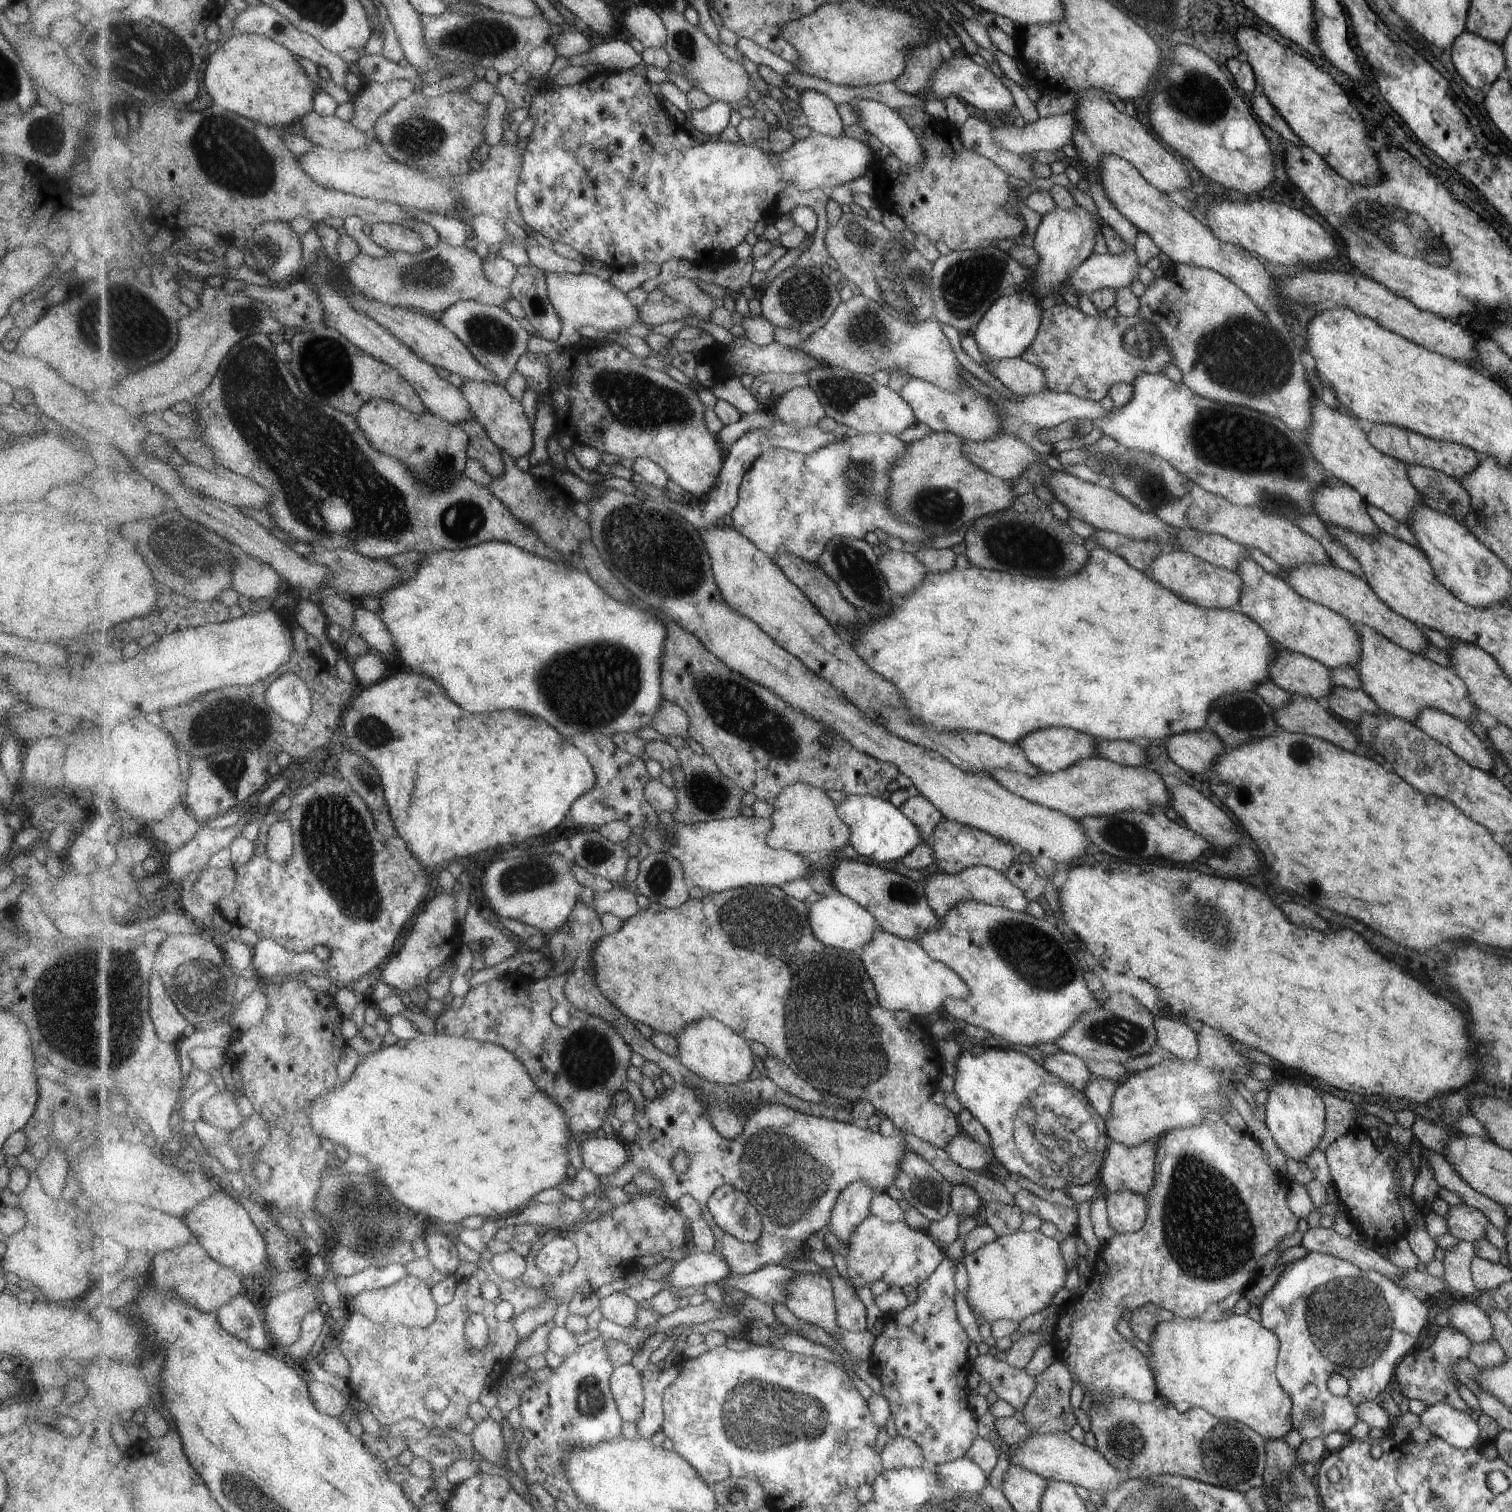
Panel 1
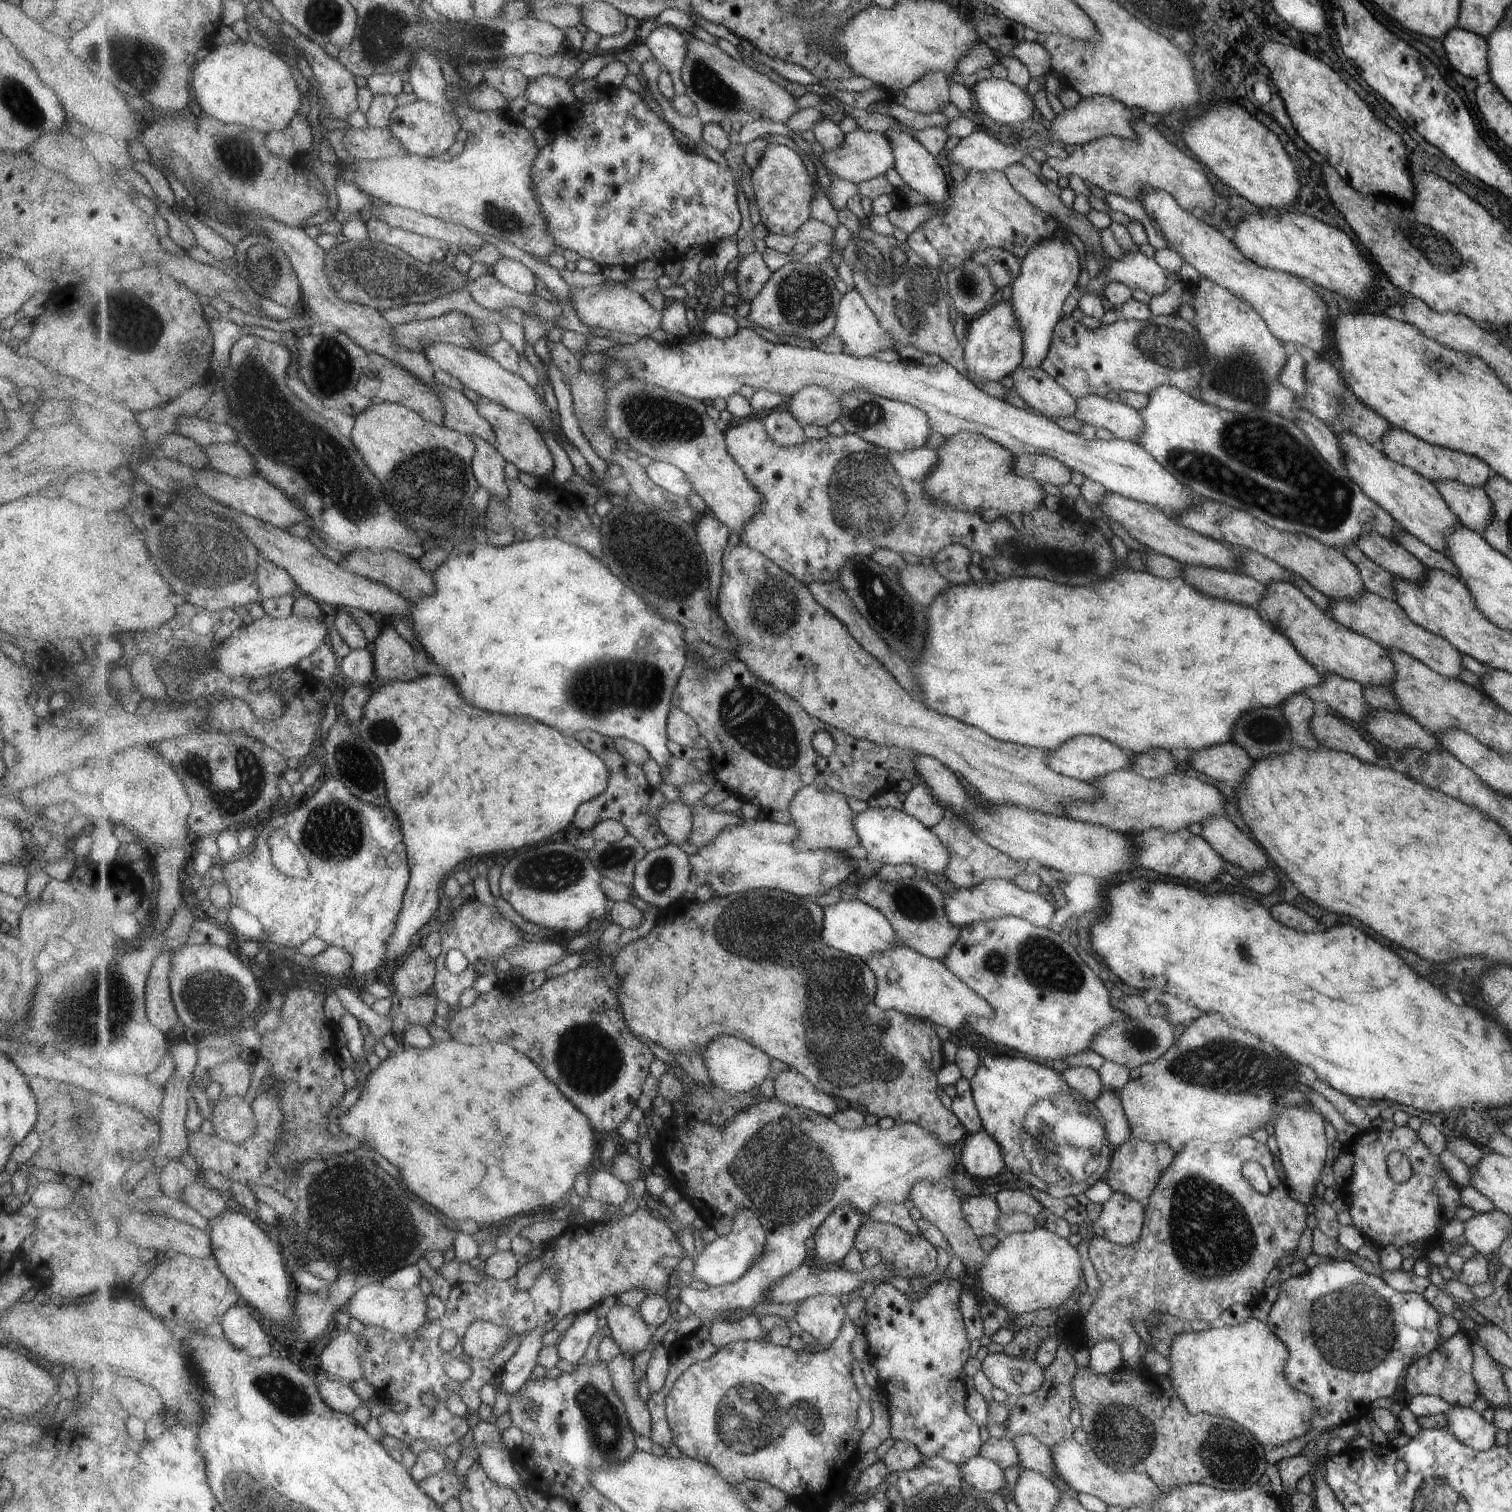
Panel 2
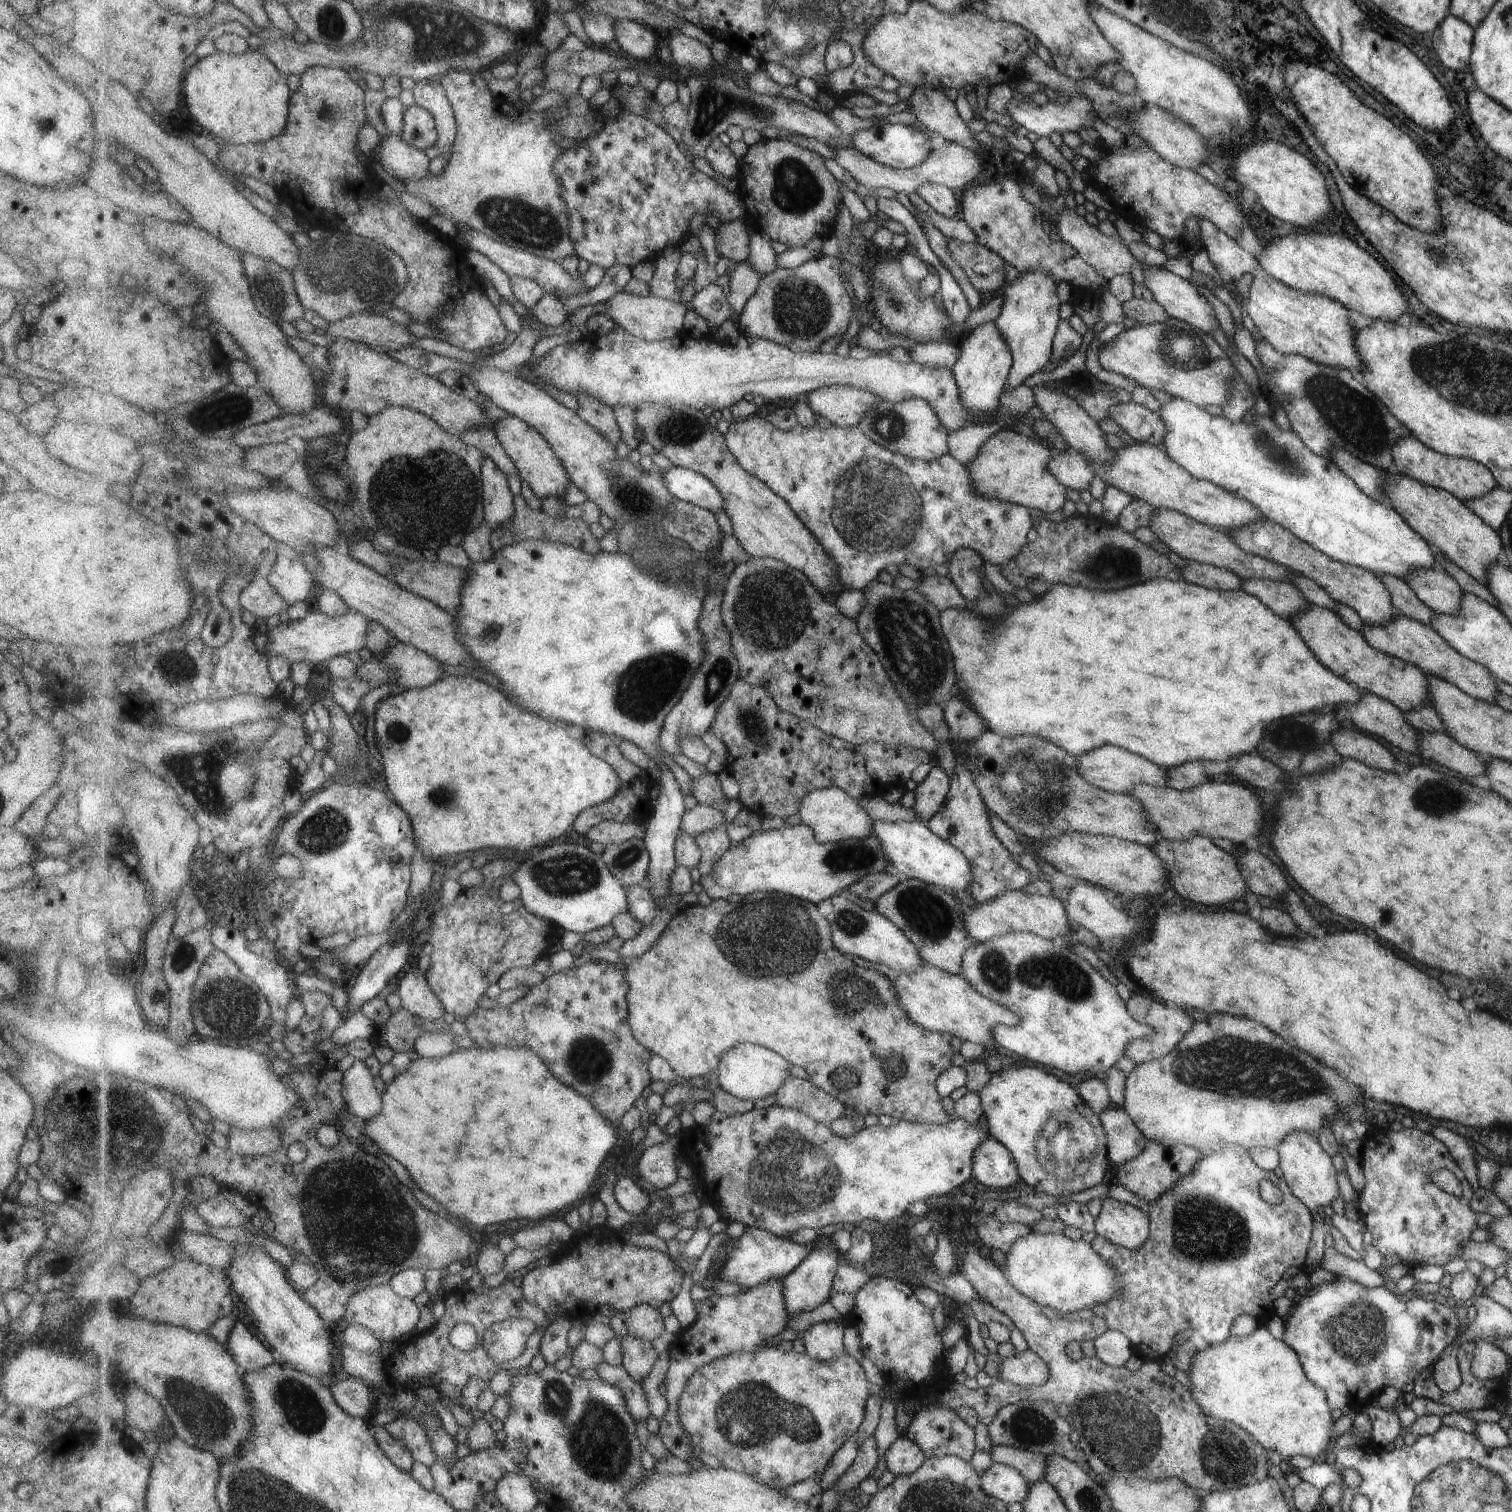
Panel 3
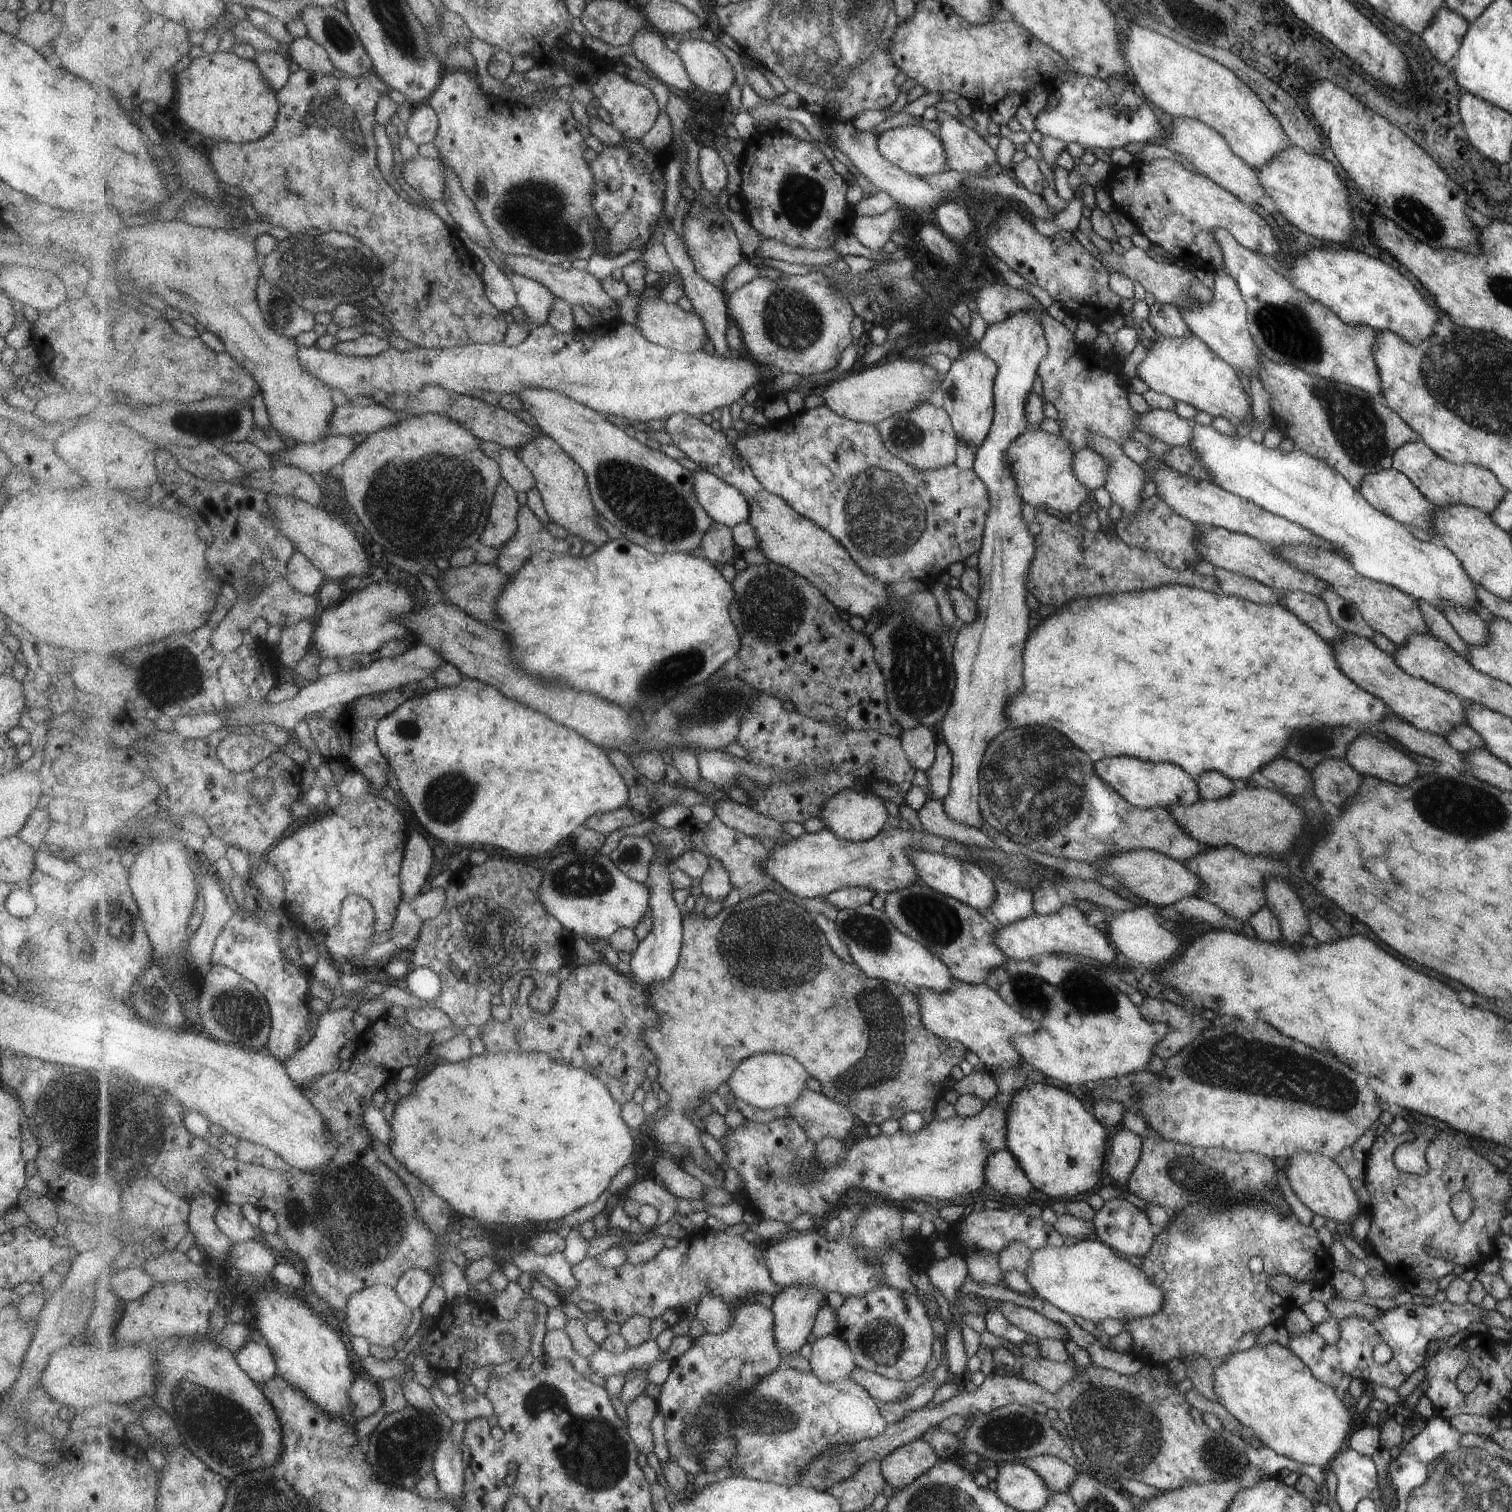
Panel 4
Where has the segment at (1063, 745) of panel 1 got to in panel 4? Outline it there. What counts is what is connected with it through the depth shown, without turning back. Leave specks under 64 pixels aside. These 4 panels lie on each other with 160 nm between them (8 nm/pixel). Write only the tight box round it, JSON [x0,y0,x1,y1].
[1093,755,1201,810]

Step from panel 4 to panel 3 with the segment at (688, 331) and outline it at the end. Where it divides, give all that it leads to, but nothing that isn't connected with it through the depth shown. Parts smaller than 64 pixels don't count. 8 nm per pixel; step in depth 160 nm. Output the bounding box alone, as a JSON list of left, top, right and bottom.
[604,291,685,341]

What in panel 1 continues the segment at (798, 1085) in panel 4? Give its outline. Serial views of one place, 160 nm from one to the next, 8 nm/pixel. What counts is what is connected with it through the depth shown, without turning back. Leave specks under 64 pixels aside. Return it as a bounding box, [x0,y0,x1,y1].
[678,1018,755,1086]

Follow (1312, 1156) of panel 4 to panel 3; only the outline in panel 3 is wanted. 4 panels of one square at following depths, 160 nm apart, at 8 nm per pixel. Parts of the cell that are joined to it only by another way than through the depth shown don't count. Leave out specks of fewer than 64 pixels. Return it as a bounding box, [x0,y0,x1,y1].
[1278,1131,1337,1210]

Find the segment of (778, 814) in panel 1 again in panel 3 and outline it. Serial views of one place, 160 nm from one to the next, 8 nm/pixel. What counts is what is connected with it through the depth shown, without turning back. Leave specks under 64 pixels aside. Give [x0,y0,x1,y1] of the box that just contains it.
[799,787,874,843]

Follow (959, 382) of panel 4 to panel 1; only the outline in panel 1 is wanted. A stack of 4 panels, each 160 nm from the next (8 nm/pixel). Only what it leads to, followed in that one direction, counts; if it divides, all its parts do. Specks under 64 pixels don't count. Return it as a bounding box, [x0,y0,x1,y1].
[971,290,1042,360]

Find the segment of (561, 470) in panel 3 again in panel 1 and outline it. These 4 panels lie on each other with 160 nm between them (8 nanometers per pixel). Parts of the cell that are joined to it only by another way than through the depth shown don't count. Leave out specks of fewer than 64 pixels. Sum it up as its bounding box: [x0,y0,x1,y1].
[461,380,535,459]

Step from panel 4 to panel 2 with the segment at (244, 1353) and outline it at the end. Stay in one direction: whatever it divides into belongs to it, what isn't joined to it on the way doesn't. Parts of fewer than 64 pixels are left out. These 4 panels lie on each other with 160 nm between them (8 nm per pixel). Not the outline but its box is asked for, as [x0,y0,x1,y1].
[222,1304,271,1357]

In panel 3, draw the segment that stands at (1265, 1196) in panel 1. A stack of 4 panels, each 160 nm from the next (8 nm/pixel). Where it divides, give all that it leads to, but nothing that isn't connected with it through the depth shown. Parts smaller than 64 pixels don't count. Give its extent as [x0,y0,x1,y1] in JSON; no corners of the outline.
[1089,1145,1311,1361]

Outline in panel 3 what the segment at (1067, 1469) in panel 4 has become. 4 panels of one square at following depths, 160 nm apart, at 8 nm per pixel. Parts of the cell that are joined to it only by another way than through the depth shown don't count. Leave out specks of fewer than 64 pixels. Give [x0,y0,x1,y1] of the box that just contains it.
[989,1445,1046,1482]

